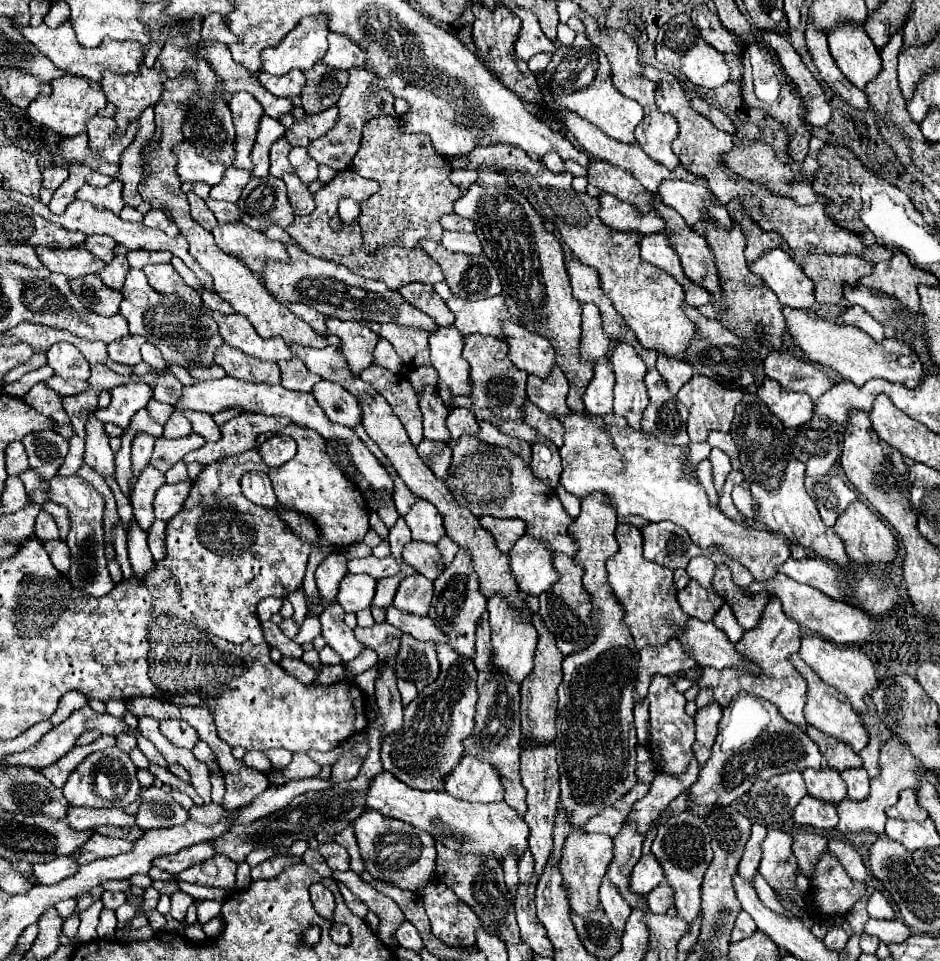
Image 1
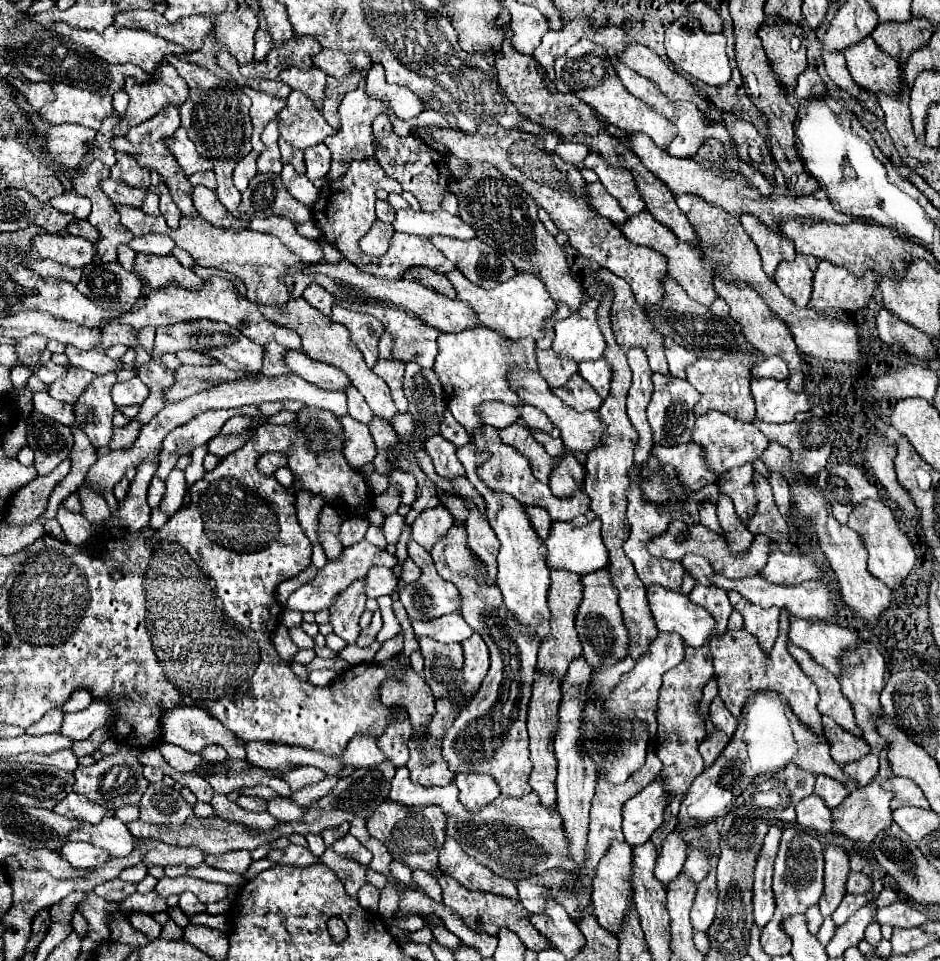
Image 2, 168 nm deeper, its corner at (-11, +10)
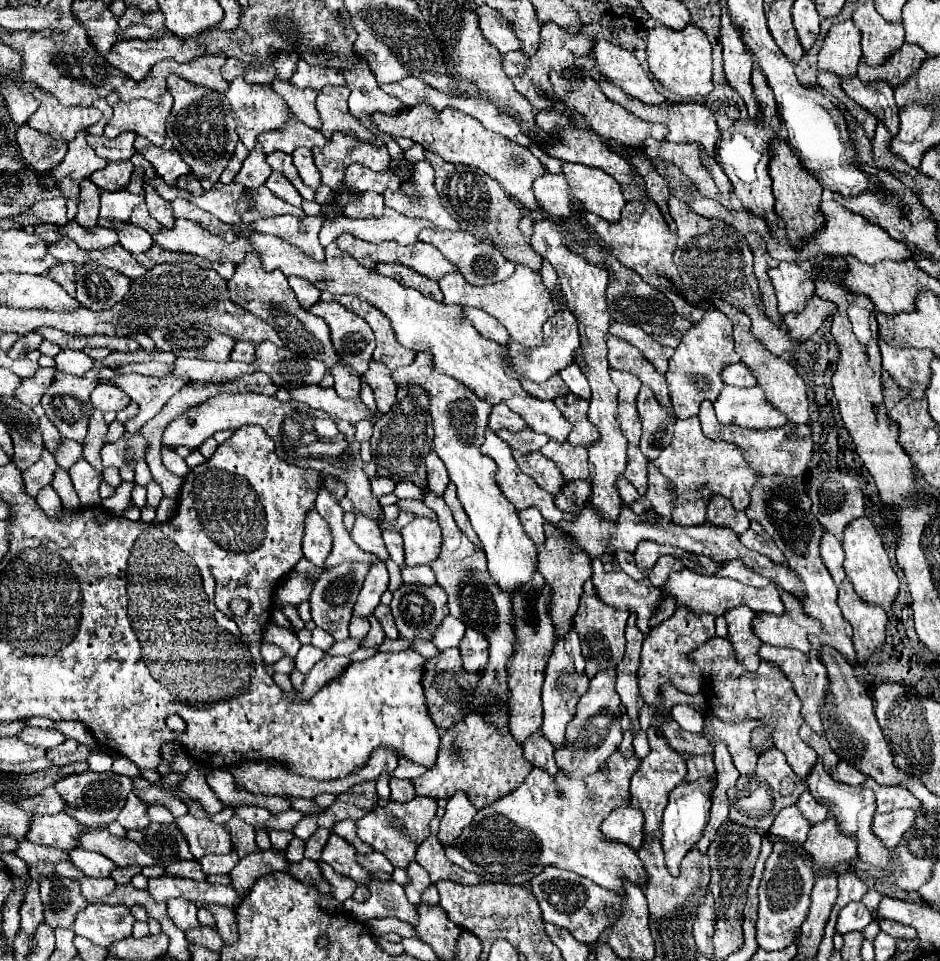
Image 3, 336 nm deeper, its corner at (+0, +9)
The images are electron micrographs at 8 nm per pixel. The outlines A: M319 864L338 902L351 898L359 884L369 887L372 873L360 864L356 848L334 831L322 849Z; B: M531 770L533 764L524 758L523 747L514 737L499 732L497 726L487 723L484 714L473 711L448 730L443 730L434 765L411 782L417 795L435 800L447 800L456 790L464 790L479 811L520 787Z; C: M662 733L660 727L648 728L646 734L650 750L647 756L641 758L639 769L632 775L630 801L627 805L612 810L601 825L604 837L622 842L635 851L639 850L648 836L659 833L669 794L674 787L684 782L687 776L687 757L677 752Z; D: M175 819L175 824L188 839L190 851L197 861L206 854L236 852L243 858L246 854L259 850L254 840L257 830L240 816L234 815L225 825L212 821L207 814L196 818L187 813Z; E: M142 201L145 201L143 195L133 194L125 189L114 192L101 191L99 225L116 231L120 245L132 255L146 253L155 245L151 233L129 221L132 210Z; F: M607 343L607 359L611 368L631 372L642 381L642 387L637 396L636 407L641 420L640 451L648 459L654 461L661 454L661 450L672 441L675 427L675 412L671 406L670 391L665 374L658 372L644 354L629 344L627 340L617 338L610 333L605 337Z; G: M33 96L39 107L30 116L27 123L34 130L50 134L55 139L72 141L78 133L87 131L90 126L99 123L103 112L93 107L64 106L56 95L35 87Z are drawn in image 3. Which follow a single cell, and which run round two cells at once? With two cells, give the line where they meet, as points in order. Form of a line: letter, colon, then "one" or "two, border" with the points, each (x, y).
A: two, border (320, 861), (328, 863), (357, 884)
B: one
C: two, border (628, 803), (634, 805), (643, 813), (643, 827), (646, 837)
D: two, border (225, 824), (234, 843), (233, 851)
E: two, border (99, 219), (114, 220), (128, 221)
F: two, border (643, 385), (647, 385), (662, 404), (670, 405)
G: one

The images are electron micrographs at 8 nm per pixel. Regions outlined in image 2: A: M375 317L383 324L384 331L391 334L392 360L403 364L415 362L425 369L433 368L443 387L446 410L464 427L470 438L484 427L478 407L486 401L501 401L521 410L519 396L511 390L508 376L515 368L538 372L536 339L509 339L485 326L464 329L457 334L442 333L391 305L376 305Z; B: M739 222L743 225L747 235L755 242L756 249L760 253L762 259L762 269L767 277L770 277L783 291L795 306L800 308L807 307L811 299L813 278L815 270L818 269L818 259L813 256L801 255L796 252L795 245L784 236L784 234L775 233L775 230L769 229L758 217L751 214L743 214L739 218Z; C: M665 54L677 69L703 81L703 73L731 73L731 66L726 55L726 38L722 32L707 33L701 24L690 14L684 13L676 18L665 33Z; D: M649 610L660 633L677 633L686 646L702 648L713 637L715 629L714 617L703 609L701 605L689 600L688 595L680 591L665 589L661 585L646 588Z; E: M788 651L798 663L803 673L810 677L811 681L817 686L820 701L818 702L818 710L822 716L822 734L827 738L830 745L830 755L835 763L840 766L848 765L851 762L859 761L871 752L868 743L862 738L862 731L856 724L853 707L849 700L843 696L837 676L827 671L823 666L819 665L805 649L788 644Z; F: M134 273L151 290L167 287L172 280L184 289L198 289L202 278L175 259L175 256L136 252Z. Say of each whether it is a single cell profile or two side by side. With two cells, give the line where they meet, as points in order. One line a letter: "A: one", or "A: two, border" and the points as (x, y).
A: two, border (440, 332), (436, 338), (437, 354), (433, 367)
B: two, border (797, 253), (792, 261), (782, 260), (776, 266), (774, 279)
C: one
D: one
E: two, border (822, 716), (828, 716), (849, 732), (861, 736)
F: one

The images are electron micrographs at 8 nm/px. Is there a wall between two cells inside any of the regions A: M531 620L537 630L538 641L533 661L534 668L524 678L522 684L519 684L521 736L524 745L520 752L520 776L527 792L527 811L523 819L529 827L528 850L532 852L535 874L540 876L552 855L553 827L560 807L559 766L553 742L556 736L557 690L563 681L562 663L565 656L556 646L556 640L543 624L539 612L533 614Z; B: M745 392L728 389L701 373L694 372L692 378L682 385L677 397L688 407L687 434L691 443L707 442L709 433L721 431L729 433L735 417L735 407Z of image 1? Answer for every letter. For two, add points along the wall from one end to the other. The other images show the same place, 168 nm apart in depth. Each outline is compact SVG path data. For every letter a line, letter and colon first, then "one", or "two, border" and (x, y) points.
A: two, border (552, 743), (527, 745), (524, 747)
B: one

